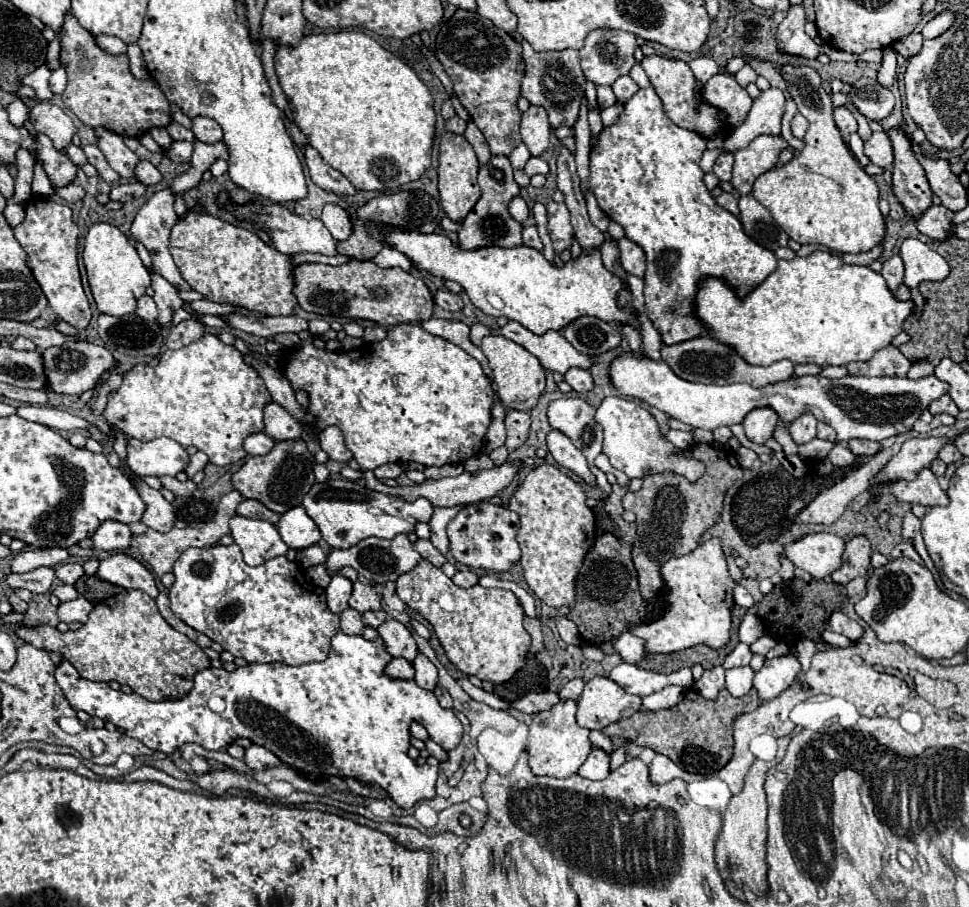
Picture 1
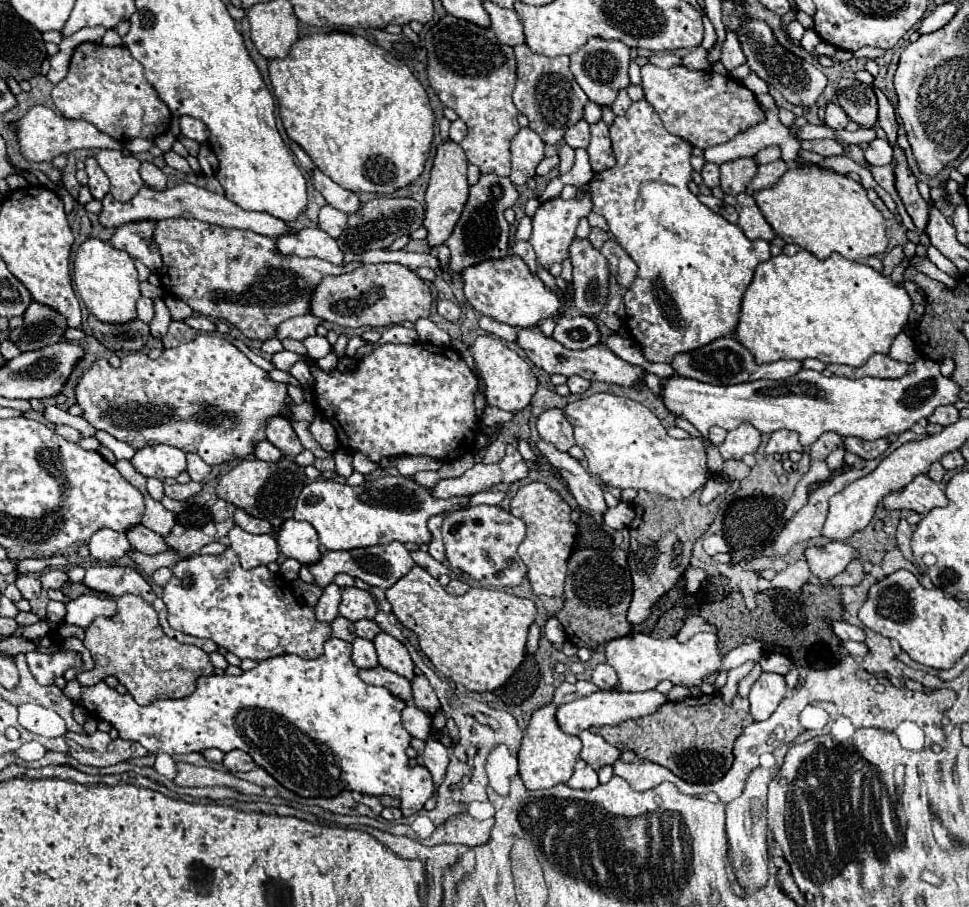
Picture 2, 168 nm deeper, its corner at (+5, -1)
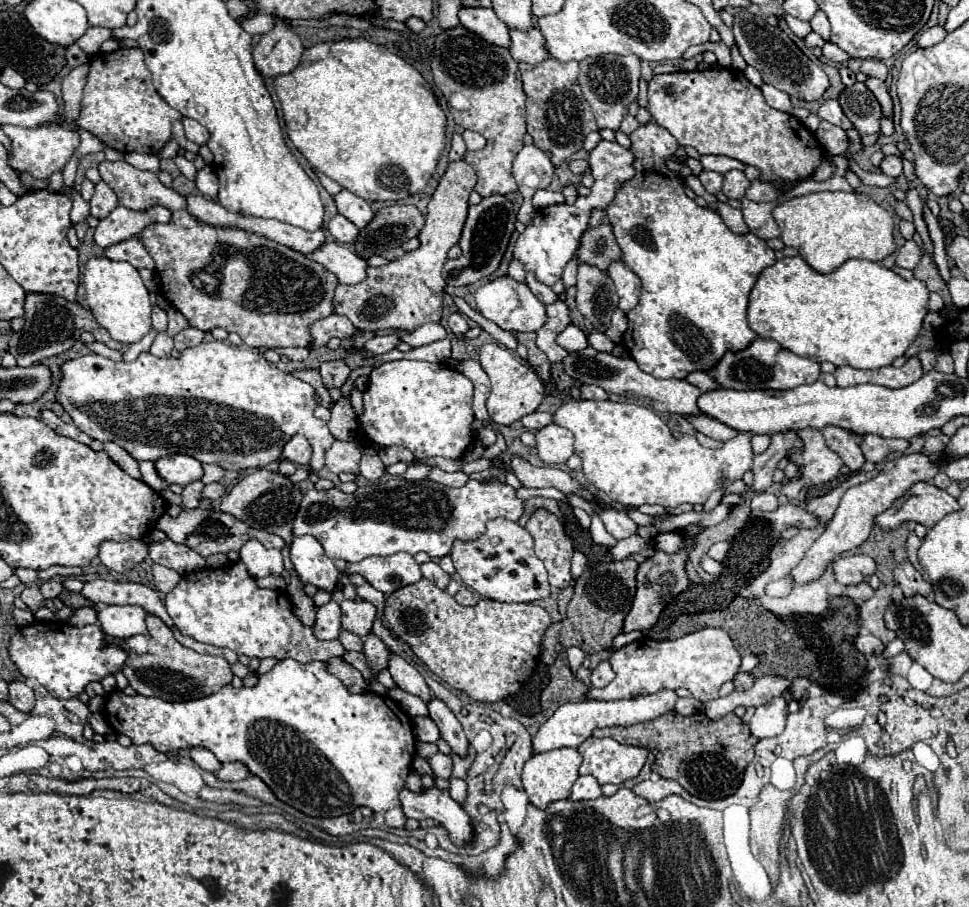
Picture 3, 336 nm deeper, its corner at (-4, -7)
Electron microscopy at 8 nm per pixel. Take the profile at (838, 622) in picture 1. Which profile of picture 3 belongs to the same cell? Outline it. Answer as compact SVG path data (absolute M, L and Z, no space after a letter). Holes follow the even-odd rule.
M859 634L857 638L855 638L855 648L861 652L861 654L865 654L865 656L871 656L871 654L881 654L883 650L885 650L885 644L879 640L879 638L875 638L875 636L871 636L871 634Z

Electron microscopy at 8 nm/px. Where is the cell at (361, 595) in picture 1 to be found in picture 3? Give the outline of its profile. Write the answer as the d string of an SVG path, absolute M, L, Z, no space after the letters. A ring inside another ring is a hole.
M343 600L341 608L341 628L357 636L367 636L375 620L375 606L365 600Z

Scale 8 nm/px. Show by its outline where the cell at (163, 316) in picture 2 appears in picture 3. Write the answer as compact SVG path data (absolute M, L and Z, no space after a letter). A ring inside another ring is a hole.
M159 332L157 338L153 340L149 352L151 352L153 356L157 356L157 358L167 358L167 356L171 356L171 352L173 352L173 338L169 338L165 332Z

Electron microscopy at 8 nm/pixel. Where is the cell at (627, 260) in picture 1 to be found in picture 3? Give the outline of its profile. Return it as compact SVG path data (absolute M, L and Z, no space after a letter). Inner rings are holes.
M615 262L611 264L611 268L607 270L607 274L611 276L617 294L619 294L619 304L617 308L623 310L625 314L635 308L635 304L639 302L639 294L641 294L641 280L623 264L623 262Z

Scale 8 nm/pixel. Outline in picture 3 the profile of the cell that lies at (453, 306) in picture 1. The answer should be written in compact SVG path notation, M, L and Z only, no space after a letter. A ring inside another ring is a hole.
M451 314L449 320L447 320L447 324L449 324L449 330L453 334L465 334L469 330L469 324L467 324L467 320L465 320L463 314Z

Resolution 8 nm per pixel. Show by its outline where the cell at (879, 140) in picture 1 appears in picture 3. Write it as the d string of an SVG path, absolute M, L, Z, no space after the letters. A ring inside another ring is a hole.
M885 156L883 162L881 162L881 172L887 174L887 176L901 176L901 158L897 156Z

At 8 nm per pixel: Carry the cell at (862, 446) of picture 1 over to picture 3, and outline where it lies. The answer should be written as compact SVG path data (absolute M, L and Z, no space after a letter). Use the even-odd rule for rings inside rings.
M865 434L859 438L859 448L863 450L865 460L869 462L883 462L887 454L891 452L905 452L909 446L909 440L903 438L881 438L875 434Z

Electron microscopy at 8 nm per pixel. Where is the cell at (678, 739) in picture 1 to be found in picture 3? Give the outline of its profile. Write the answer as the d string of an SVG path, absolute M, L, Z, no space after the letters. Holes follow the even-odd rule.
M667 712L655 720L631 726L599 728L593 734L597 738L609 736L621 744L635 744L647 748L655 754L653 772L659 772L659 776L663 778L677 780L689 794L705 800L719 800L731 796L743 780L749 756L753 758L749 726L743 724L741 718L737 718L735 714L727 714L725 718L713 722L701 712L691 716Z

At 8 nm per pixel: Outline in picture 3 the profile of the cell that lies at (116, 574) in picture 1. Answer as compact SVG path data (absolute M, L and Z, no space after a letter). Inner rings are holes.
M91 580L91 582L85 582L81 594L95 604L137 604L137 606L143 606L149 614L159 616L169 628L173 628L171 616L167 614L157 592L149 586L131 584L131 582Z

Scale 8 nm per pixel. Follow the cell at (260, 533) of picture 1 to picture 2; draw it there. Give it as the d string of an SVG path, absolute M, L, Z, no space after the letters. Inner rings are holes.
M234 526L228 534L230 548L238 554L244 568L256 568L278 560L278 542L272 534L250 534Z

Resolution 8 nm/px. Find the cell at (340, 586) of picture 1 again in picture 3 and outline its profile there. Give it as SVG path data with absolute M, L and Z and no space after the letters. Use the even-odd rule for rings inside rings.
M327 602L317 608L317 620L313 624L313 634L317 640L337 640L341 632L341 612L337 602Z

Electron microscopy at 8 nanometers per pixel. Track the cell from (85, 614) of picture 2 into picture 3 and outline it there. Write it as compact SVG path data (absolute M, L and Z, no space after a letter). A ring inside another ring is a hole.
M105 606L97 616L107 636L119 636L119 640L125 640L137 634L147 634L147 612L141 606Z

